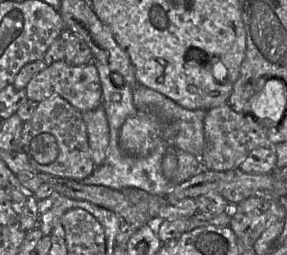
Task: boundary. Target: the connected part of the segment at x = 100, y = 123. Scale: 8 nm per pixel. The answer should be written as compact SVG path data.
M103 106L82 113L87 127L89 147L95 167L101 166L107 155L110 131Z

